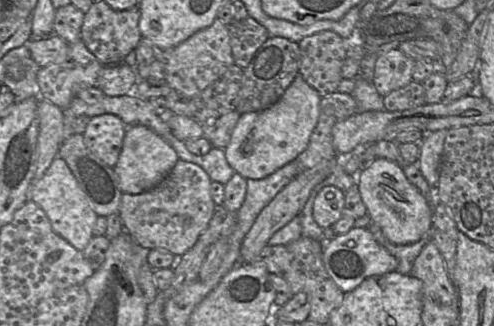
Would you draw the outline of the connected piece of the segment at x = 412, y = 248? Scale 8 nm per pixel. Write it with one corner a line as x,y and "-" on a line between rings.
365,214
355,220
354,228
367,228
375,240
397,259
398,265
395,271
403,275
410,275
414,261
423,247
431,241
430,230
419,241
413,244
397,245
390,242
384,236
381,228
371,221
370,217

